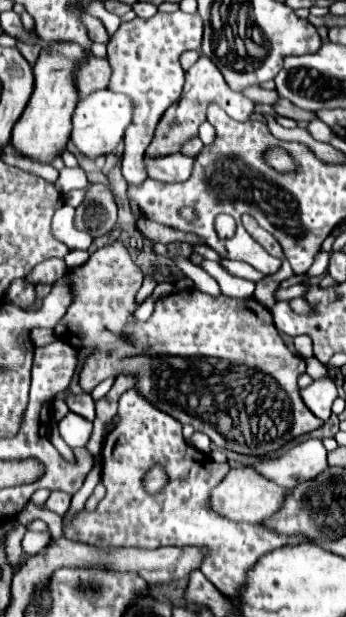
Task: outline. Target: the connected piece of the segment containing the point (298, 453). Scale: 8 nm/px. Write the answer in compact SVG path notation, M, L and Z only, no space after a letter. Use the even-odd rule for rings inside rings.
M314 438L294 446L280 458L276 458L272 453L251 459L253 462L250 466L254 470L262 472L266 478L274 480L276 484L282 484L288 490L296 488L306 480L314 480L328 468L326 448L320 440Z

